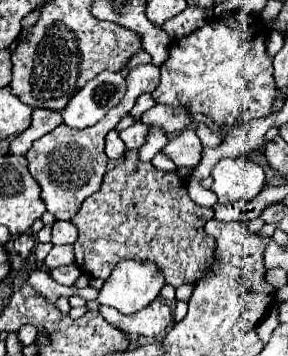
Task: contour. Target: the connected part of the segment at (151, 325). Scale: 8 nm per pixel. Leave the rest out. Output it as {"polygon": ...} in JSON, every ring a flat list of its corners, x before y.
{"polygon":[[160,298,130,316,124,316,110,306,100,306,98,310,118,330,136,334,136,336,160,336,162,332,166,332,166,328,170,328,174,324,170,306]]}

